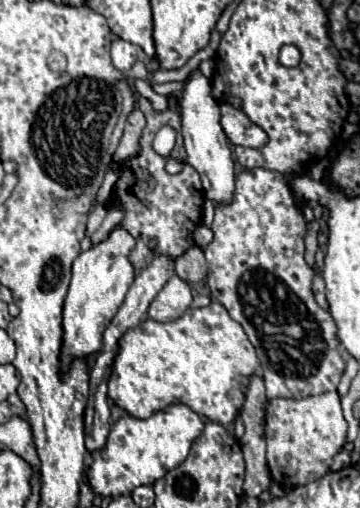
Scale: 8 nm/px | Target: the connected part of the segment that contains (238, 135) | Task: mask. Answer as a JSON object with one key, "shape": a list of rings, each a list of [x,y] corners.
{"shape":[[[221,104],[221,128],[231,140],[231,144],[247,146],[247,148],[259,148],[267,142],[267,134],[255,126],[241,110]]]}

